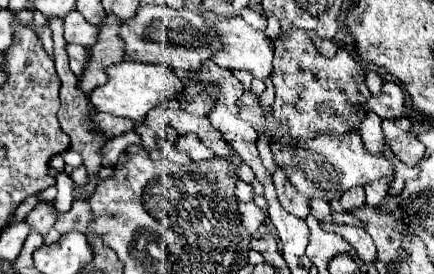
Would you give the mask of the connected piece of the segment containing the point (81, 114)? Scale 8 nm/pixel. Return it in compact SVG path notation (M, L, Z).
M50 18L48 24L50 24L50 28L52 28L52 38L54 38L56 72L58 72L58 78L62 80L62 88L60 88L60 100L62 100L62 106L60 106L60 110L58 110L58 120L60 120L62 130L64 130L64 132L70 136L70 140L72 140L70 148L82 156L82 160L84 160L84 164L86 164L86 168L88 168L88 176L94 176L94 174L100 172L100 168L102 168L98 150L102 148L102 144L106 142L106 138L102 138L100 134L94 132L94 122L88 120L88 110L90 110L90 106L88 106L88 98L76 88L78 78L76 78L76 76L70 72L70 68L68 68L66 40L62 38L62 20L60 20L60 18Z

